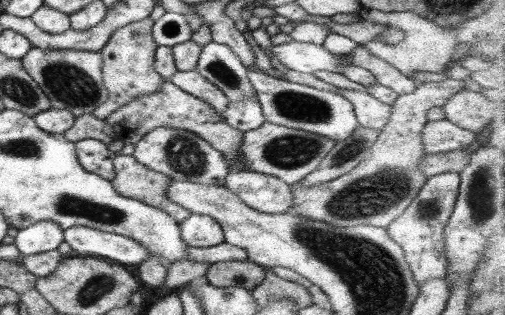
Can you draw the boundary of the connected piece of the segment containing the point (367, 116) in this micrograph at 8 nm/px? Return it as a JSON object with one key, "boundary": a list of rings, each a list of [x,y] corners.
{"boundary":[[[341,88],[344,95],[352,104],[359,126],[382,130],[390,120],[391,105],[380,102],[370,93],[358,92]]]}

